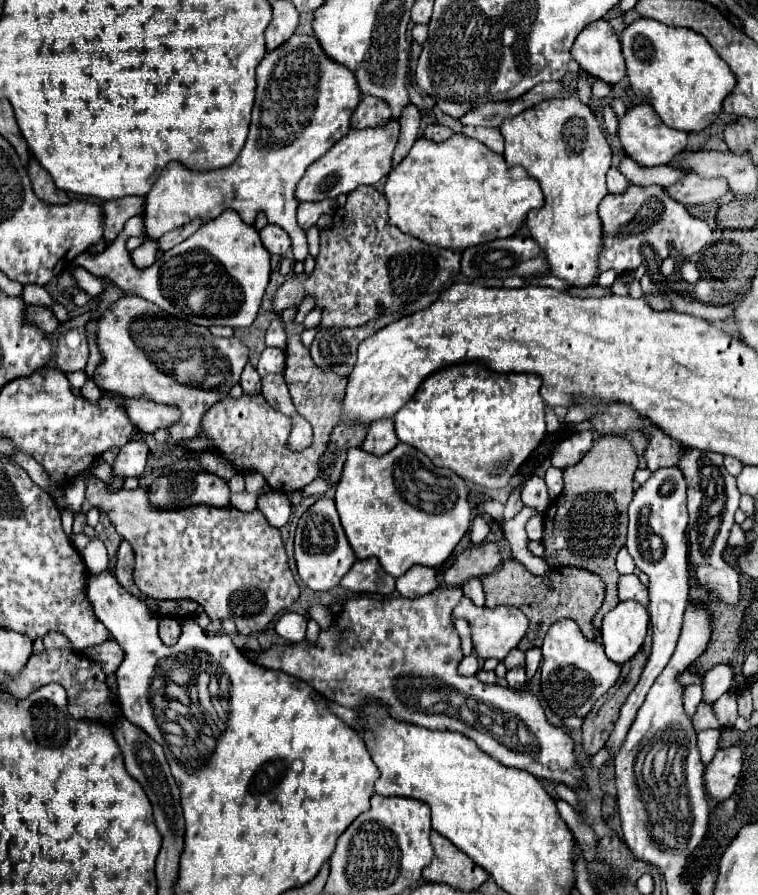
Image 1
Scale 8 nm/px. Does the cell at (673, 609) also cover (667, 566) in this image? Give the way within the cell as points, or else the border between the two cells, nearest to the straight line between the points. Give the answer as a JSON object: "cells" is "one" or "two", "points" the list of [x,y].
{"cells":"one","points":[[675,609]]}

